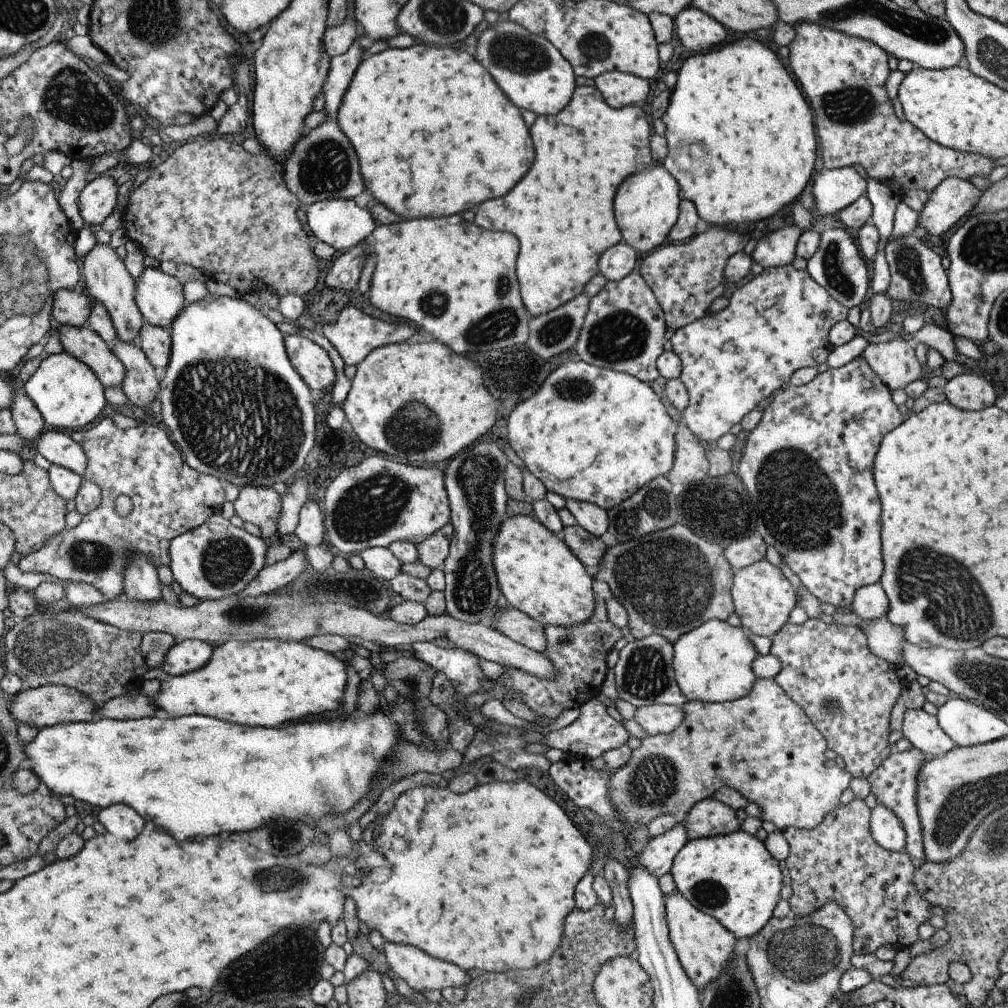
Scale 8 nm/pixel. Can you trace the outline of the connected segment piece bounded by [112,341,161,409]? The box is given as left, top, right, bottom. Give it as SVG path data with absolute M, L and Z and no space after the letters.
M137 341L116 342L112 351L121 359L127 370L124 384L121 386L124 394L126 394L128 400L134 404L134 406L142 406L143 408L148 409L151 406L151 402L155 398L159 398L161 390L161 377L154 371L155 366L149 361L149 357L145 354L145 351L141 349Z

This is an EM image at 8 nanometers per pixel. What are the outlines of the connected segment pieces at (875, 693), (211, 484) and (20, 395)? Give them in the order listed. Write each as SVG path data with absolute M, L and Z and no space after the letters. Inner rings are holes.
M808 619L801 625L786 623L772 640L771 654L781 662L781 671L774 680L804 709L826 739L828 748L844 760L852 778L868 778L894 752L888 742L891 712L906 682L897 677L893 665L869 649L865 632L854 625L826 624L820 619Z
M106 417L96 426L77 430L72 437L85 449L88 455L88 468L82 476L101 488L100 504L82 517L74 528L68 528L66 534L58 534L46 550L38 554L24 555L17 567L22 572L42 572L51 579L62 582L76 581L96 587L107 600L114 600L124 592L124 572L128 569L134 553L145 554L156 566L171 563L170 545L174 537L204 524L214 512L224 504L224 488L215 476L201 473L185 461L184 455L166 436L164 428L156 428L156 420L139 424L134 428L118 428L111 418ZM120 494L125 494L132 500L133 508L126 517L119 516L114 509L114 501Z
M22 388L13 390L11 408L17 433L25 440L34 440L47 429L42 413Z

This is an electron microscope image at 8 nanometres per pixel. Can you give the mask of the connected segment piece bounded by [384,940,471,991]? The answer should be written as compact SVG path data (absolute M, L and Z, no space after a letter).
M385 940L384 950L392 970L415 991L466 987L471 980L468 971L457 964L433 957L417 946Z

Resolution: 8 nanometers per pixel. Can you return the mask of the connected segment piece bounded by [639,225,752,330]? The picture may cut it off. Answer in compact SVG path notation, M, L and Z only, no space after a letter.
M709 225L705 233L696 234L692 240L662 246L654 250L642 261L639 273L656 295L658 304L662 307L665 314L667 328L678 330L695 320L701 319L707 314L708 308L714 302L714 299L723 295L724 285L726 284L724 267L727 260L733 254L740 251L748 251L752 245L752 242L748 242L748 240L750 238L746 234L736 232L736 227Z

